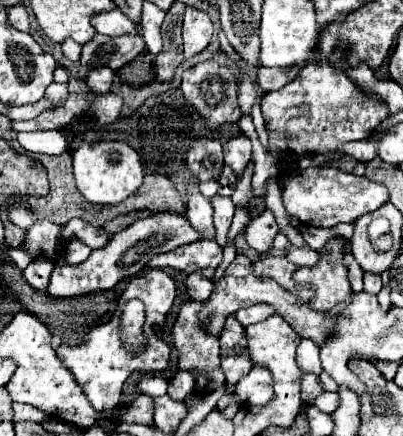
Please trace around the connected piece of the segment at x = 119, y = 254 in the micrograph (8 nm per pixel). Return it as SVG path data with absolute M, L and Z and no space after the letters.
M152 214L144 220L136 220L132 226L126 230L114 234L108 244L100 250L92 250L88 260L80 264L64 264L56 266L50 278L48 294L52 298L72 298L72 296L82 296L86 292L98 292L98 290L110 290L114 288L122 278L138 274L152 256L170 252L182 244L190 244L200 240L202 236L190 226L190 222L182 214Z

